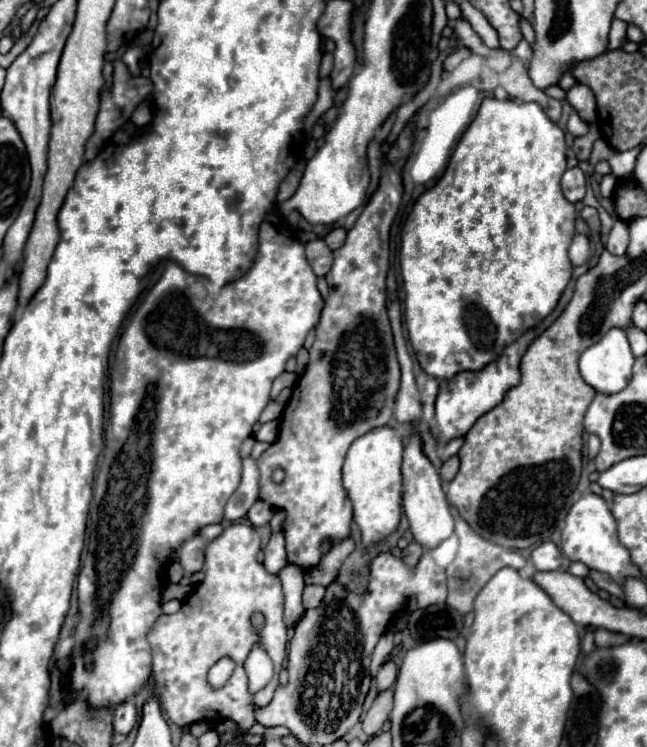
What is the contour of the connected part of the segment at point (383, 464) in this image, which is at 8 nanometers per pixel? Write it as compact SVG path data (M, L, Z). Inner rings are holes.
M379 427L359 437L347 451L345 459L345 489L353 501L353 519L361 529L361 543L365 547L377 545L387 539L393 531L397 531L401 521L401 455L403 441L391 427Z

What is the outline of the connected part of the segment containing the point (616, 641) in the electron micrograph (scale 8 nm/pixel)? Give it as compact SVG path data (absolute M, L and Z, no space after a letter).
M597 629L595 631L595 643L597 647L613 647L613 645L621 645L625 641L629 641L631 637L625 637L621 633L611 633L607 629Z

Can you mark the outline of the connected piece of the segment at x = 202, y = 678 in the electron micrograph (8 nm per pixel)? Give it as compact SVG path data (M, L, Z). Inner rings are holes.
M249 523L227 525L223 533L205 547L205 579L197 587L197 593L193 593L177 613L161 615L149 629L147 639L153 651L153 679L159 685L161 705L165 715L181 727L197 721L213 723L217 715L219 719L233 719L241 729L251 729L255 725L253 711L269 705L279 685L279 671L287 649L283 589L279 577L269 575L257 561L257 549L261 549L261 539L255 527ZM253 613L263 615L265 623L261 629L253 627ZM253 645L261 645L275 663L275 677L255 695L247 689L243 669ZM223 657L235 661L235 671L225 687L213 689L207 683L207 671Z

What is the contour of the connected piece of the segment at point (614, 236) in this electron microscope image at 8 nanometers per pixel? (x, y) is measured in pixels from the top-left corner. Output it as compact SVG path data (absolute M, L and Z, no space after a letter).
M617 219L617 223L613 225L613 229L609 233L609 239L607 239L605 247L613 255L623 255L627 251L627 245L629 245L629 231L627 231L625 223L621 223L621 219Z

